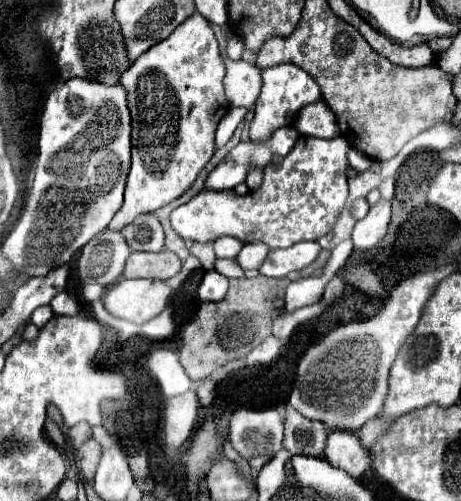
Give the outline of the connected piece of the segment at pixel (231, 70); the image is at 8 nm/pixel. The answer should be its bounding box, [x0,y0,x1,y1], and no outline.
[225,59,261,107]

